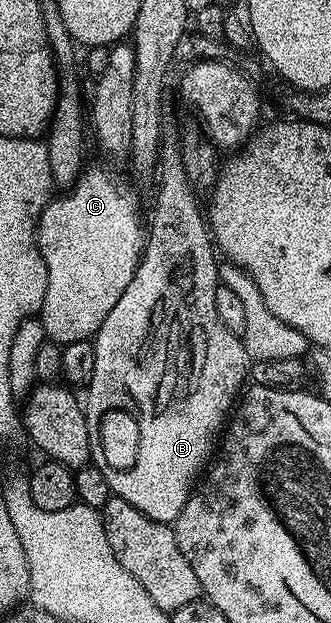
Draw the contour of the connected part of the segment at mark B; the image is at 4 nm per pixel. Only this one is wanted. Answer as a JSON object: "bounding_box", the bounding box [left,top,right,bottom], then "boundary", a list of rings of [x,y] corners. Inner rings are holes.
{"bounding_box":[82,141,250,524],"boundary":[[[165,141],[161,145],[158,159],[159,174],[160,191],[156,194],[156,211],[152,214],[152,226],[150,222],[146,230],[144,255],[140,258],[134,280],[130,280],[130,284],[126,284],[126,292],[122,292],[118,304],[114,304],[114,308],[110,308],[110,316],[106,316],[106,320],[102,320],[102,328],[98,328],[98,332],[94,336],[92,342],[94,354],[93,376],[86,387],[88,399],[85,397],[82,405],[84,407],[84,418],[88,421],[90,452],[92,453],[91,465],[97,466],[102,472],[102,476],[106,476],[106,484],[112,490],[113,495],[126,500],[126,504],[138,508],[138,512],[142,512],[150,520],[172,524],[175,523],[176,517],[182,512],[182,508],[197,485],[202,471],[209,465],[210,459],[217,449],[218,439],[233,413],[234,403],[249,377],[250,359],[241,335],[230,332],[230,328],[226,328],[226,324],[222,324],[222,320],[218,320],[218,308],[216,307],[216,287],[220,276],[220,266],[218,261],[216,262],[218,254],[214,249],[214,243],[210,237],[208,223],[203,214],[201,203],[200,206],[196,203],[196,194],[192,191],[192,186],[194,187],[193,179],[189,178],[186,168],[182,164],[180,148],[175,141]]]}

